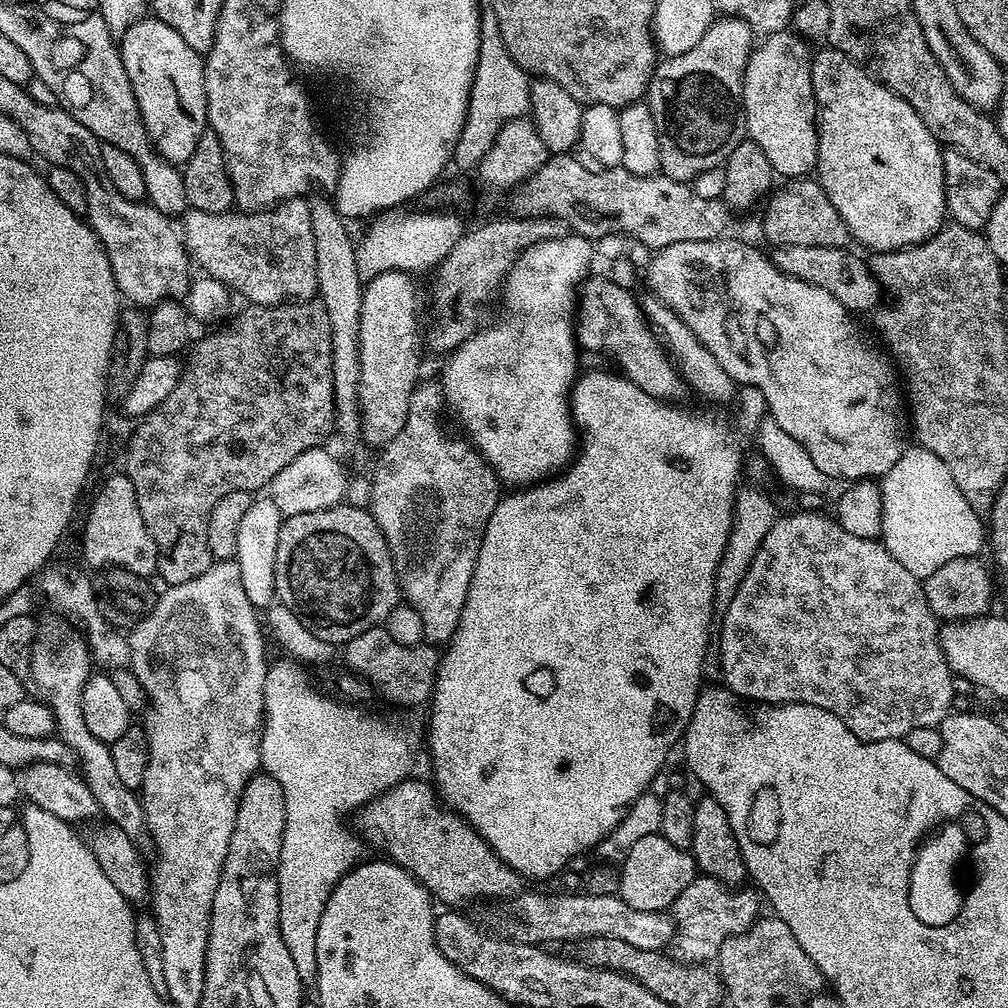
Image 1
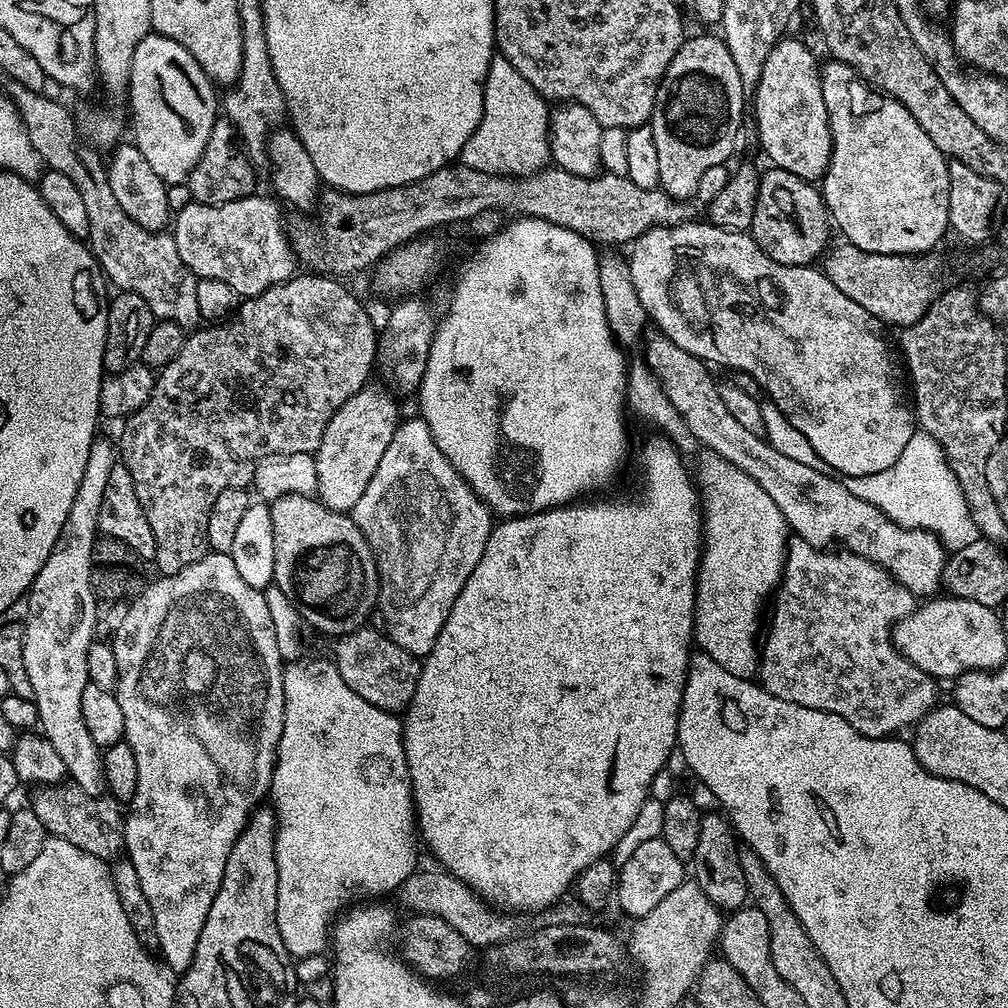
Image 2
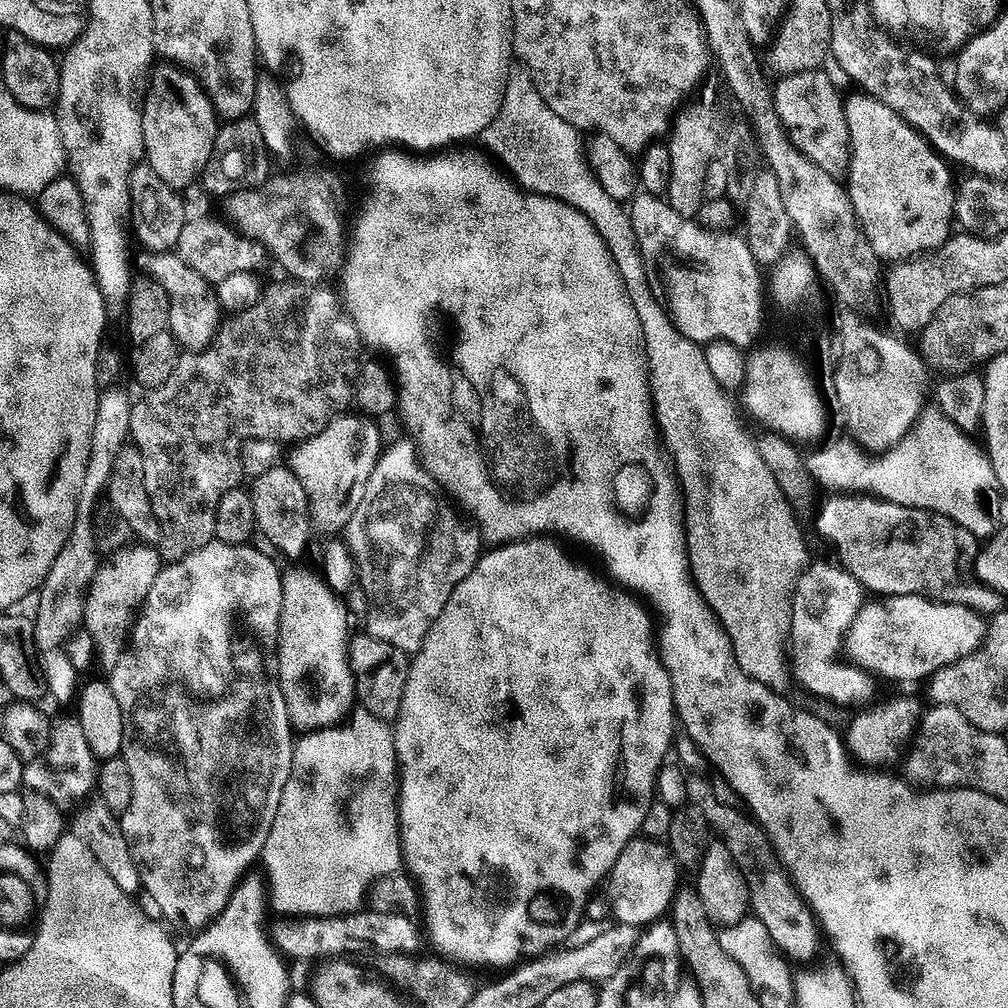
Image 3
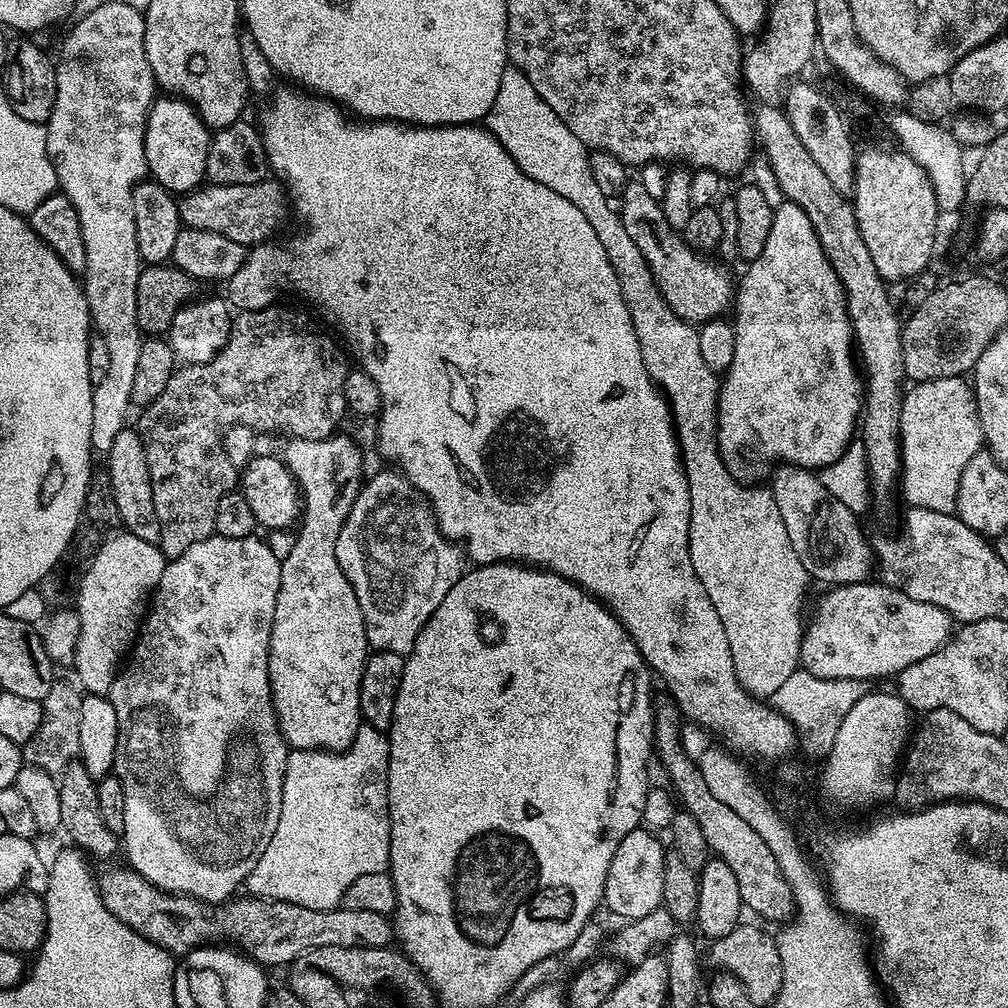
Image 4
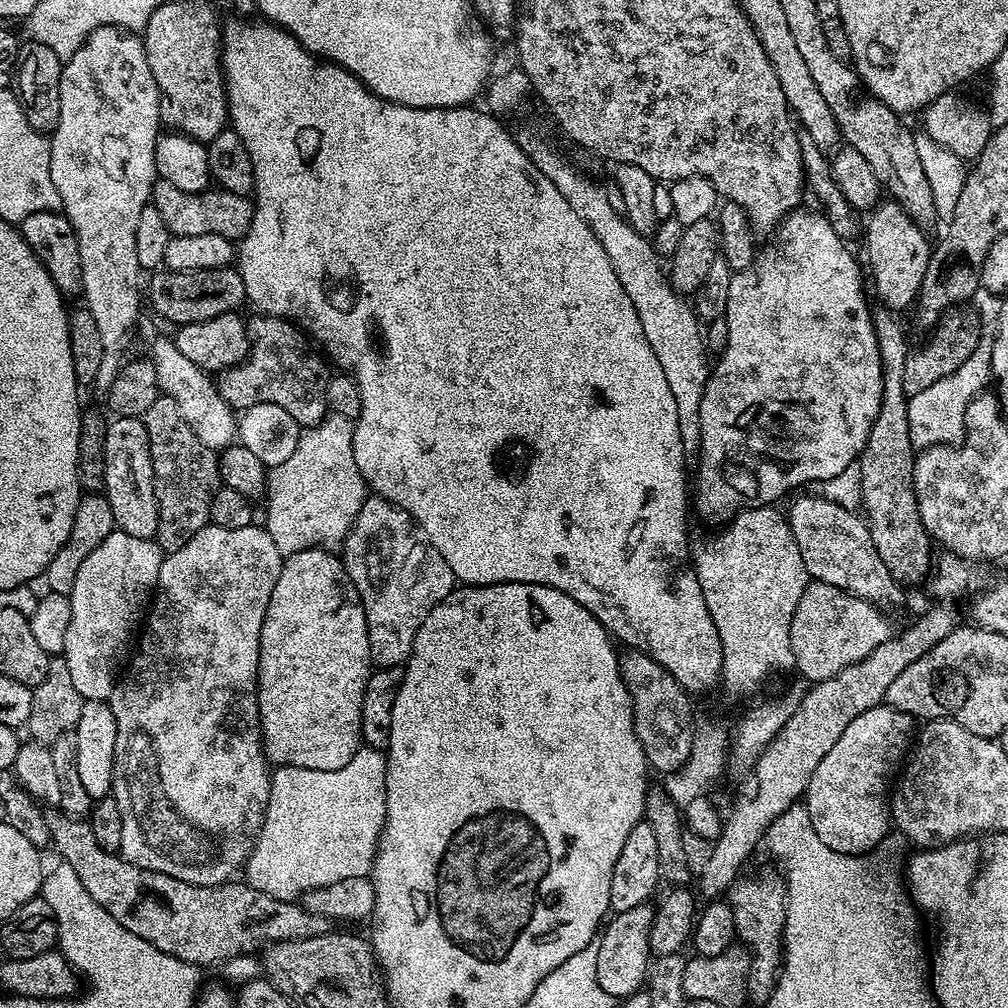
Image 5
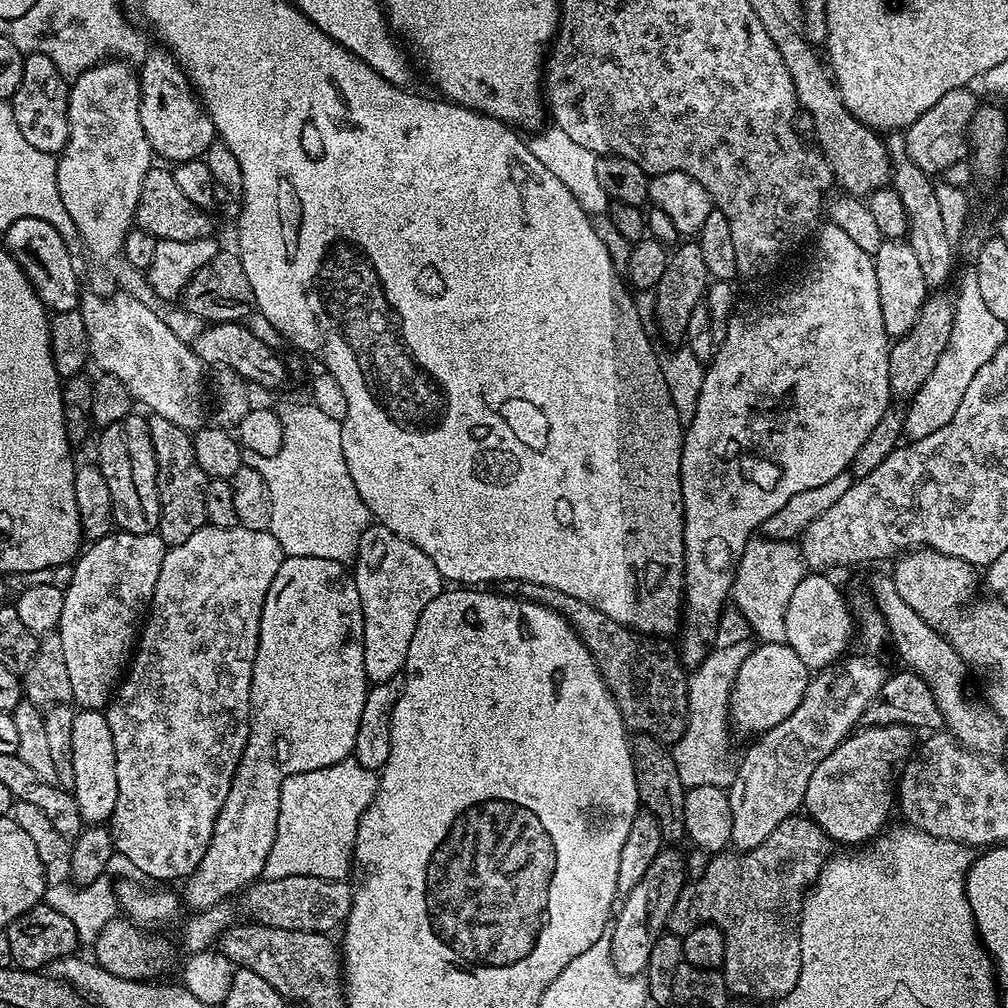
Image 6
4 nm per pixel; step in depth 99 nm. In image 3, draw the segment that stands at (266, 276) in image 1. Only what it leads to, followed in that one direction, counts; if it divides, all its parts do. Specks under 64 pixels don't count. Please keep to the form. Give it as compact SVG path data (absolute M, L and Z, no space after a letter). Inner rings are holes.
M200 216L197 220L185 219L182 234L178 234L174 249L176 255L184 259L190 270L198 270L198 274L202 274L202 278L209 282L225 280L231 275L255 273L255 268L266 260L263 245L257 240L251 240L249 236L244 236L223 219L220 220L215 220L212 216Z

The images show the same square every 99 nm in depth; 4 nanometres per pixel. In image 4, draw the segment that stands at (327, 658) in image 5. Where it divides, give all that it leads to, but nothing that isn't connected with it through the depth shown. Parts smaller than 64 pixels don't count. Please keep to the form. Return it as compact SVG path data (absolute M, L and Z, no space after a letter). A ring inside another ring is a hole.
M333 434L321 440L292 438L287 441L289 444L285 446L284 452L282 451L283 462L292 472L292 477L295 478L299 491L302 493L302 515L298 520L300 533L295 533L290 554L286 554L286 558L280 561L280 585L278 586L278 598L274 602L274 622L272 623L270 650L268 651L268 677L270 678L272 705L276 711L276 721L280 727L282 738L288 744L289 749L292 750L310 748L326 752L344 752L354 742L354 738L358 734L362 723L360 714L360 683L364 673L364 664L368 661L370 655L370 649L368 647L368 639L366 638L366 630L364 629L362 610L358 606L358 598L354 594L352 584L346 578L346 574L342 574L342 566L338 566L336 543L338 542L338 534L342 530L342 526L346 522L346 518L350 514L350 510L354 506L354 502L358 498L362 487L362 477L365 475L364 456L360 453L359 446L350 437L340 435Z

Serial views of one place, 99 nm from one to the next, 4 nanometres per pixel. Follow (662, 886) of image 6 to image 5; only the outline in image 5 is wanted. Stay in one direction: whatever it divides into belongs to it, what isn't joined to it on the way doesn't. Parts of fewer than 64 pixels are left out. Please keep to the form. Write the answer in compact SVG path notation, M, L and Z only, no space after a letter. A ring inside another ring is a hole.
M648 904L634 906L634 910L615 913L599 933L600 948L595 949L598 986L602 986L602 990L606 990L606 994L610 994L613 998L635 996L645 987L650 963L648 947L650 926L654 922L655 913L655 907Z

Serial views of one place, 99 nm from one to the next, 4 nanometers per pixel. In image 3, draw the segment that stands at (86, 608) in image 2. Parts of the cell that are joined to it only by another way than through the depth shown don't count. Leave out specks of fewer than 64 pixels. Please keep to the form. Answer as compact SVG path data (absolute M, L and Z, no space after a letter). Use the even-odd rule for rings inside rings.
M104 390L100 392L98 410L94 414L94 430L90 430L90 458L86 462L86 478L82 478L82 490L76 503L76 517L72 523L70 534L54 558L54 564L40 583L38 589L38 606L32 625L34 651L38 661L38 671L43 679L47 695L53 696L58 703L71 701L78 692L78 673L68 657L65 647L74 633L81 627L84 618L84 599L88 593L90 582L98 567L98 553L92 518L97 511L96 499L105 495L110 478L110 470L114 470L114 458L129 443L130 410L133 401L128 400L124 392ZM72 696L72 697L71 697Z

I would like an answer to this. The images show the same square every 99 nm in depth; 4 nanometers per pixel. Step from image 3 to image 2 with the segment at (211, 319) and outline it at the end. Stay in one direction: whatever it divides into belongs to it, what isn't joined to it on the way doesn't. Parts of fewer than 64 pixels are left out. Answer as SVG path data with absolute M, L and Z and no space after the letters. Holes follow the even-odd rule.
M5 79L3 83L2 92L20 112L31 145L41 155L43 163L53 172L66 174L66 178L78 186L78 194L82 194L86 215L90 218L87 243L111 287L146 298L146 306L150 306L157 320L169 320L185 330L195 329L201 323L198 310L201 289L198 287L198 277L178 254L175 235L168 230L153 232L150 228L144 228L129 218L122 206L118 206L114 190L110 190L105 157L82 135L77 117L75 120L68 113L64 102L51 100L43 92L26 90L22 82Z

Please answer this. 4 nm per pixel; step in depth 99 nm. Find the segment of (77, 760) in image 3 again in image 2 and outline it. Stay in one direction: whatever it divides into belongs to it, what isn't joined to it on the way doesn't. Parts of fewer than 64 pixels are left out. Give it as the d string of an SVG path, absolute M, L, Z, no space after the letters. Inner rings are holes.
M71 782L40 786L33 792L36 793L30 807L34 814L38 814L38 822L42 822L49 837L62 838L70 842L70 846L78 846L78 850L94 854L94 858L105 862L115 861L125 851L124 816L115 799L91 796Z

